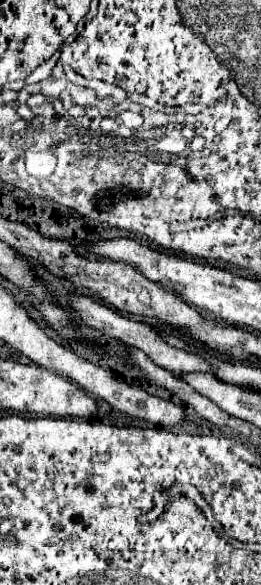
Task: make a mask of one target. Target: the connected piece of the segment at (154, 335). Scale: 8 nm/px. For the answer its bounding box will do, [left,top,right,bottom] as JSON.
[72,294,216,376]

